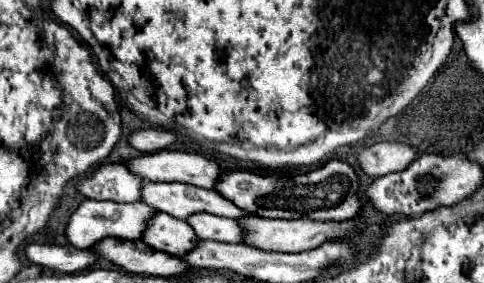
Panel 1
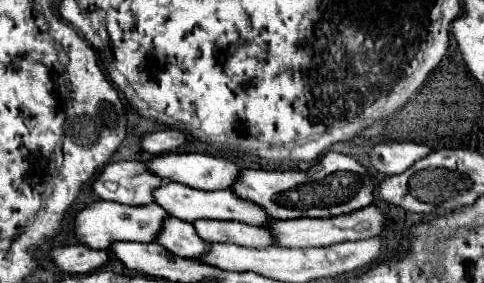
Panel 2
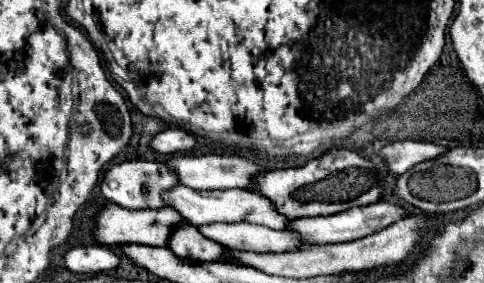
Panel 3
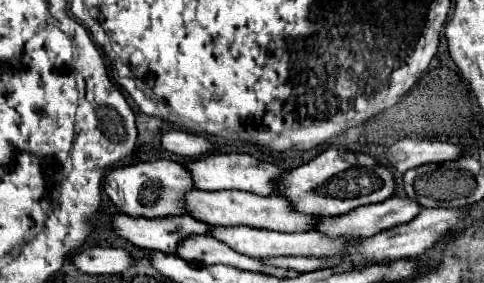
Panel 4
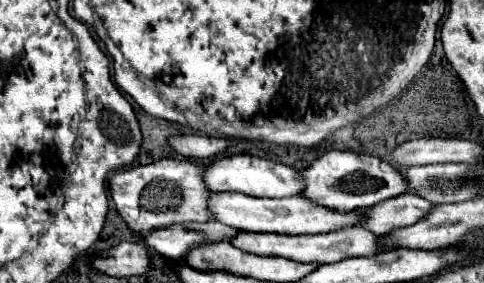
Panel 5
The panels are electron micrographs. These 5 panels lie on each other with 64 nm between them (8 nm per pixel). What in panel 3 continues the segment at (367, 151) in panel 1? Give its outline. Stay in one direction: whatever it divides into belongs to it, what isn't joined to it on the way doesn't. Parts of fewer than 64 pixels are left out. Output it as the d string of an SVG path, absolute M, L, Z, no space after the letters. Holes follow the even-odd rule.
M398 140L380 150L380 156L388 162L390 170L394 174L404 174L412 166L426 162L426 160L436 160L438 156L446 154L450 148L440 146L434 142L424 142L424 140Z

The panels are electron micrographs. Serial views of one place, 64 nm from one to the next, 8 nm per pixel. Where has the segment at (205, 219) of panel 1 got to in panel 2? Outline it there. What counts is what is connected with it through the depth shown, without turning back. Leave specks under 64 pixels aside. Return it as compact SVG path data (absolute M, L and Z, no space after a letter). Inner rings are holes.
M198 220L194 224L198 236L208 242L230 242L246 248L274 248L278 246L276 236L262 226L250 226L244 222L220 222L220 220Z

